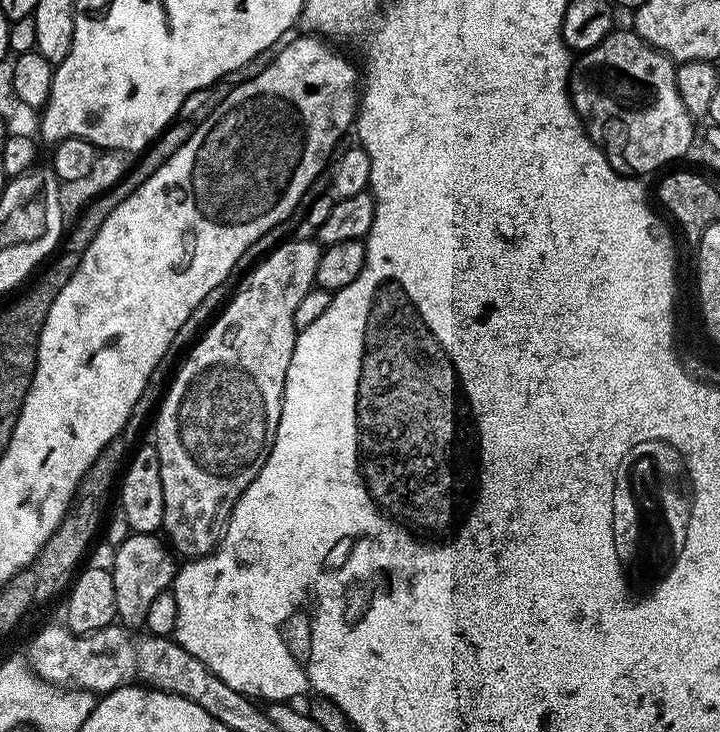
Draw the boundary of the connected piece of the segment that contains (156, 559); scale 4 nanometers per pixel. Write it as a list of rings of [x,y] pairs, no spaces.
[[[132,534],[129,537],[121,542],[110,563],[110,571],[114,578],[114,602],[119,623],[136,630],[143,625],[150,602],[154,602],[160,592],[171,589],[178,571],[178,560],[173,549],[159,535]]]

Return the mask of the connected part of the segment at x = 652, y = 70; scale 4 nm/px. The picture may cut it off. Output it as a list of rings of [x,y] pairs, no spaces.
[[[613,30],[605,40],[598,42],[598,46],[579,53],[568,78],[568,95],[588,137],[600,145],[609,164],[617,170],[627,170],[632,174],[652,172],[671,160],[682,159],[692,148],[694,117],[688,113],[686,106],[682,106],[682,94],[678,94],[676,81],[676,64],[657,48],[651,48],[634,30]]]

